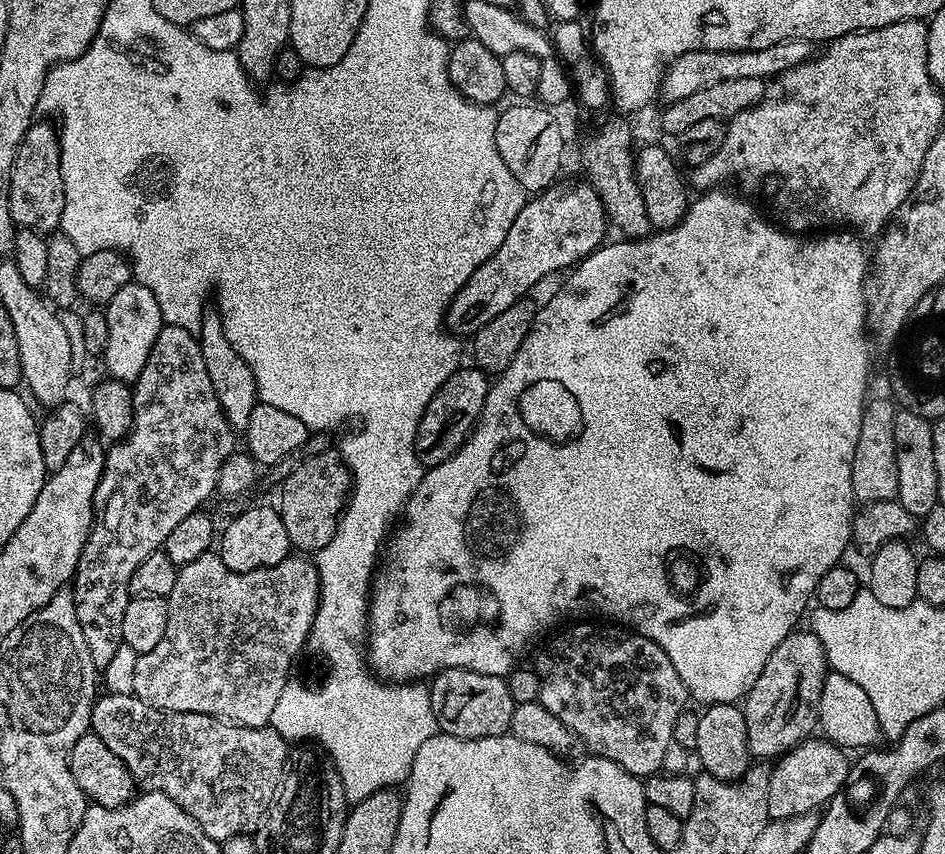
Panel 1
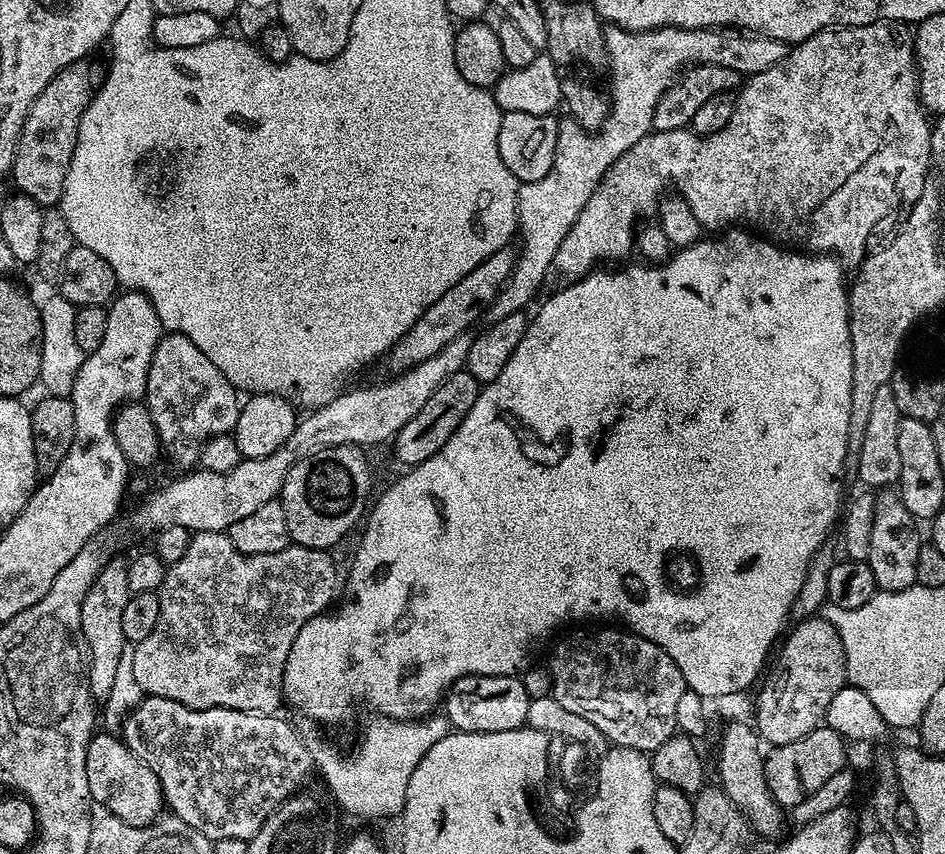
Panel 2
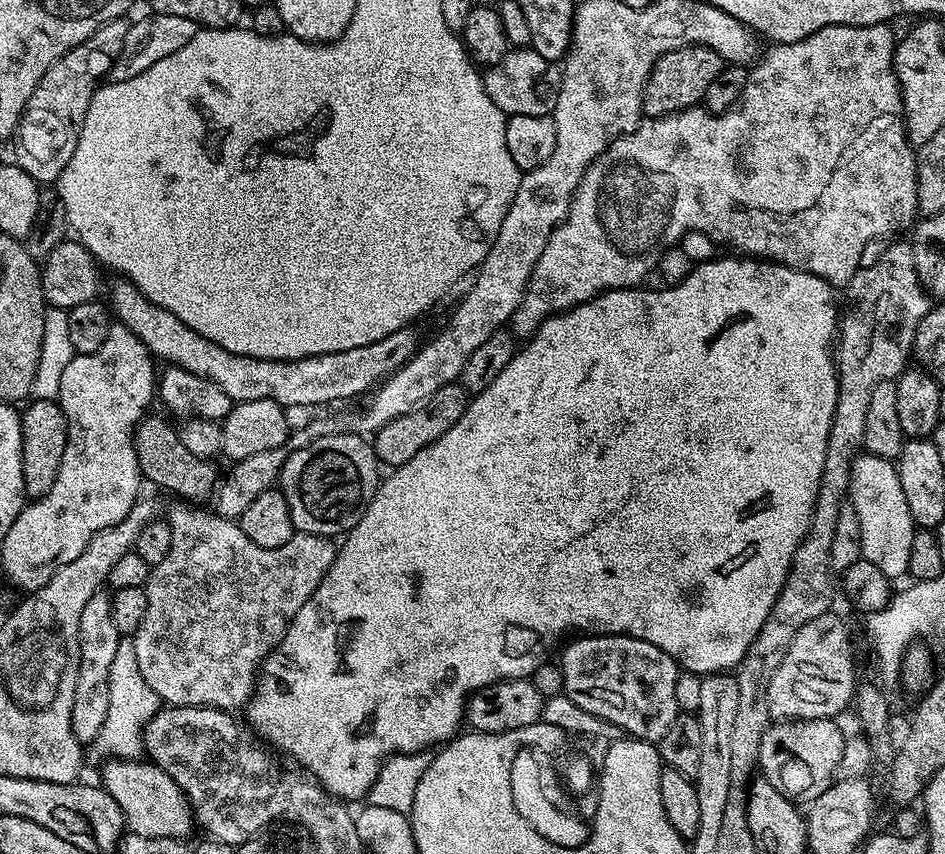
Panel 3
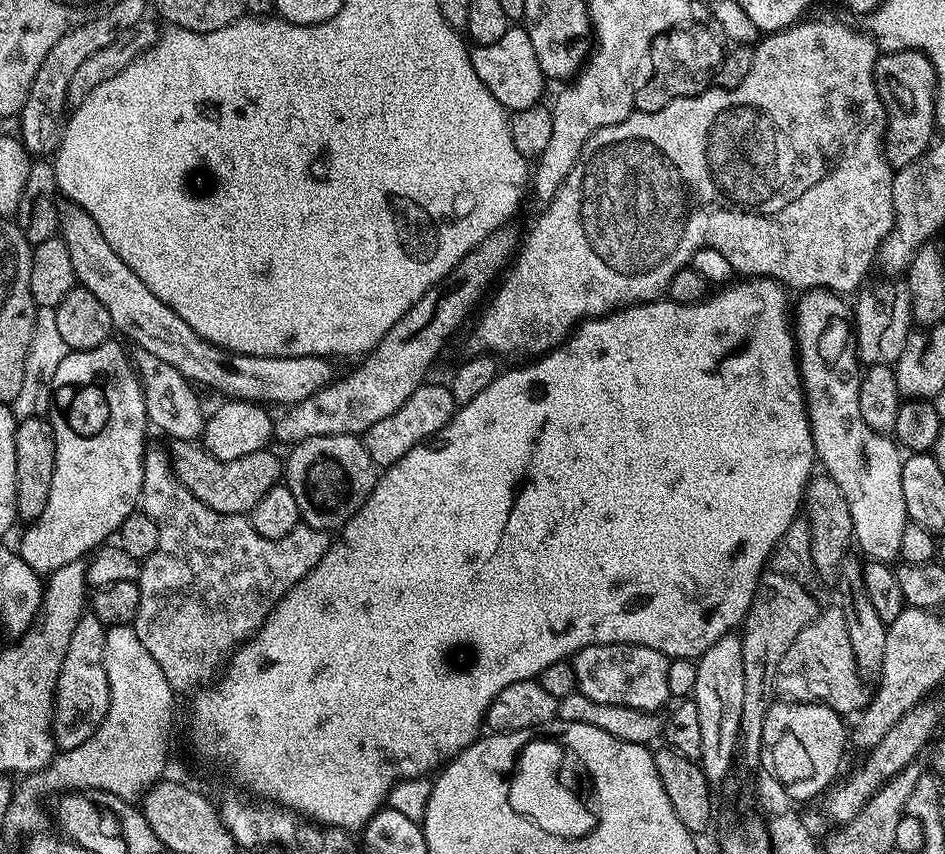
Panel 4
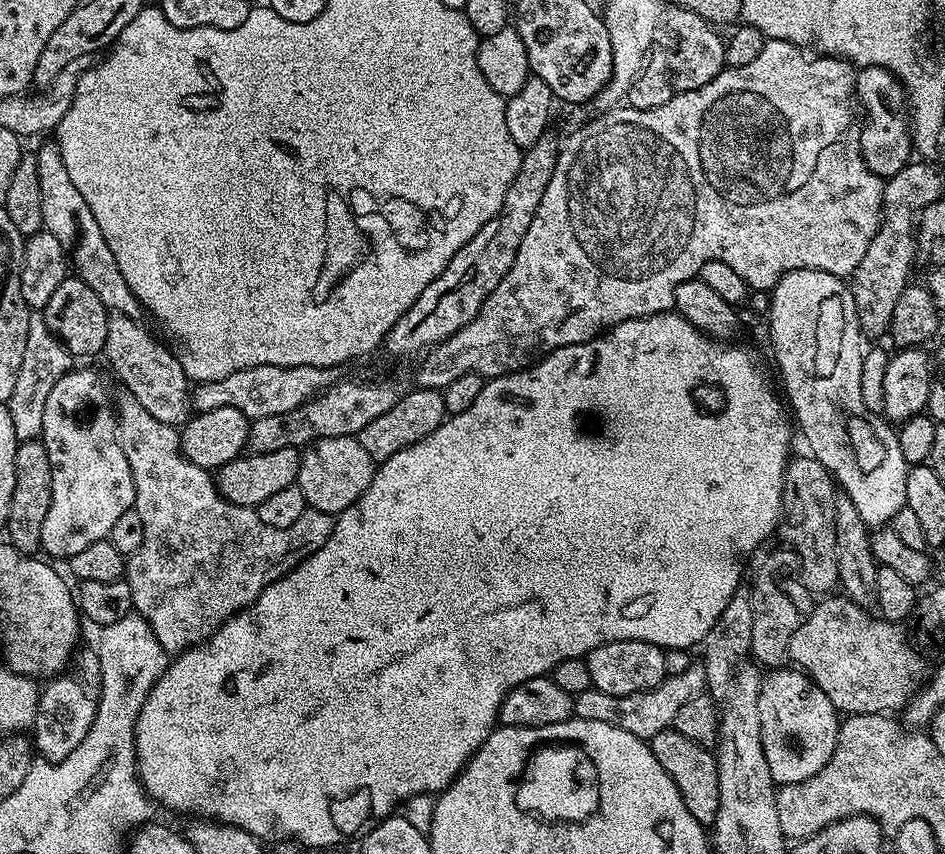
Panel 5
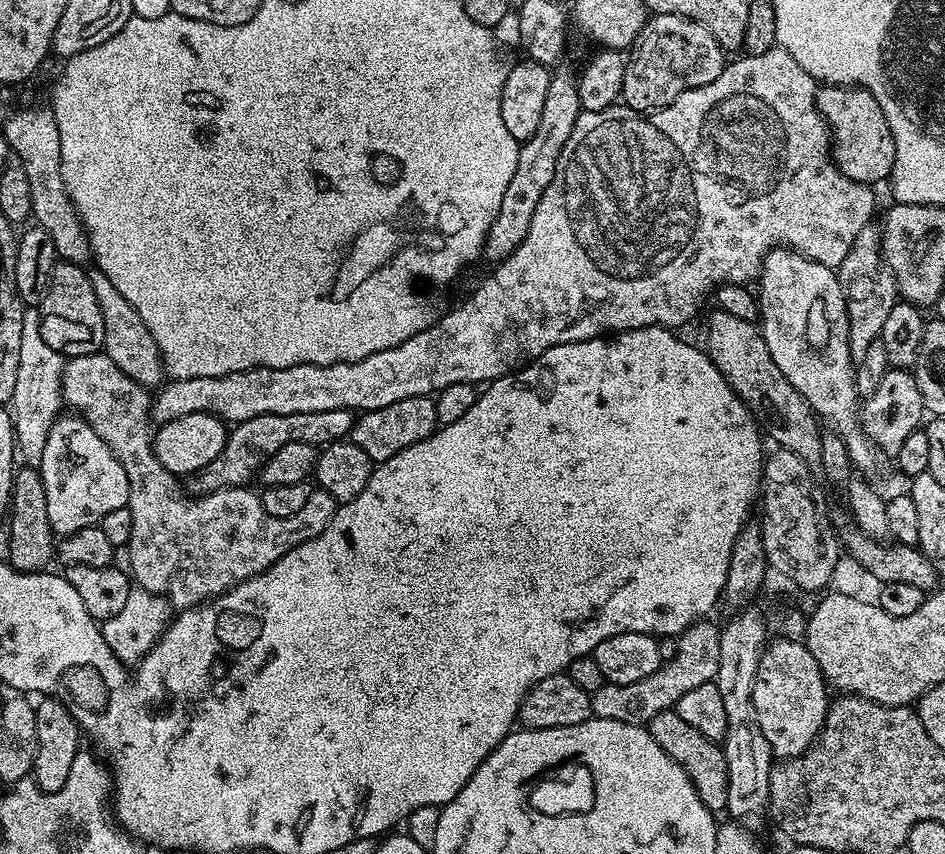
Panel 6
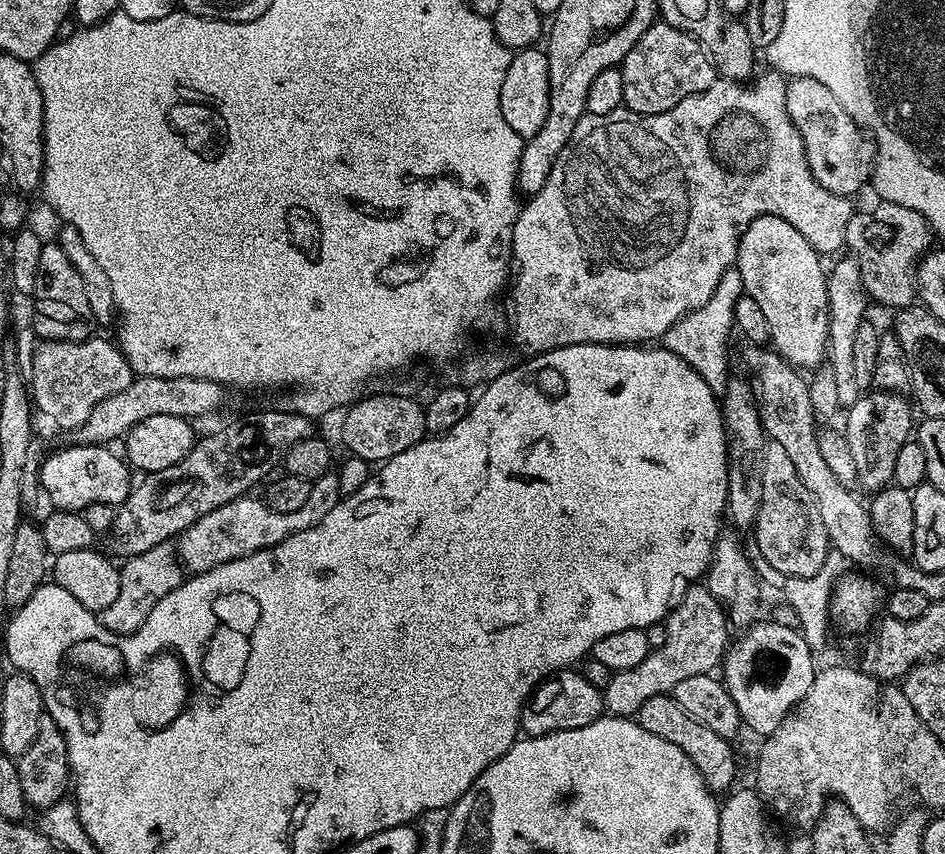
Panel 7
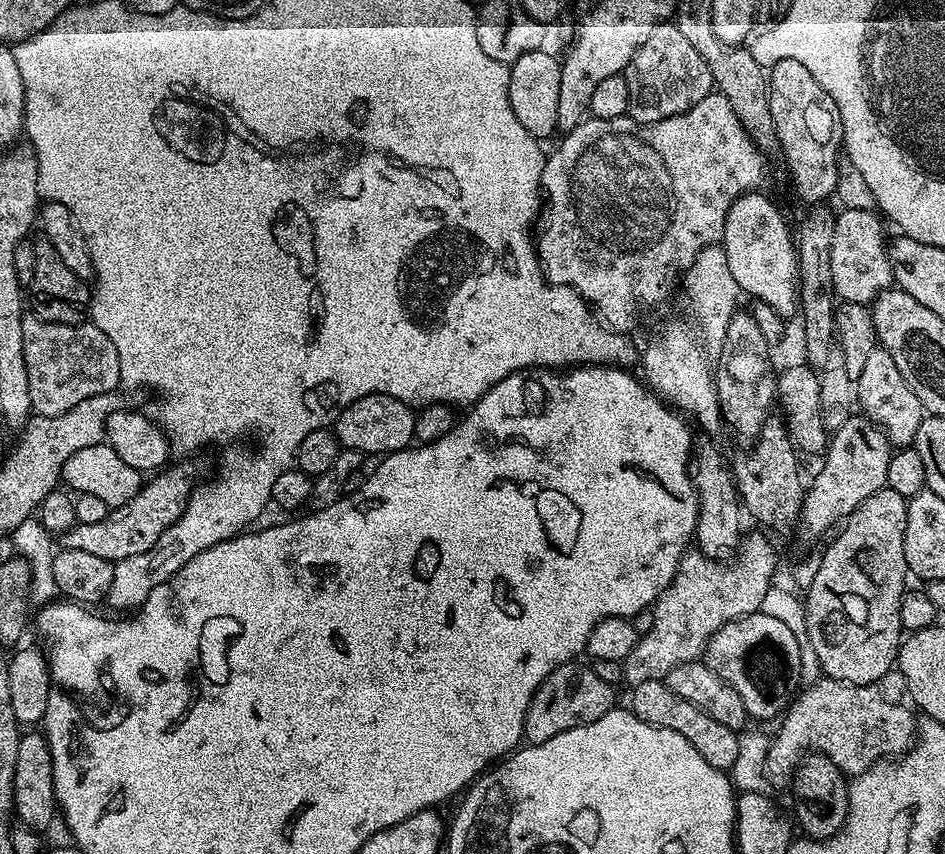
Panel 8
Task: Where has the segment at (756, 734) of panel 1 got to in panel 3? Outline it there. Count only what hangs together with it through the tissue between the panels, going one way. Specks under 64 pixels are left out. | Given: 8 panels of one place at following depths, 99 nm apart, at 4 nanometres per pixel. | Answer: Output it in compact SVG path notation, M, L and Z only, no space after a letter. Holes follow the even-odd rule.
M823 612L794 634L782 666L778 666L774 678L770 678L770 710L777 721L836 718L847 704L853 703L858 681L856 664L852 661L852 640L843 618L834 613Z

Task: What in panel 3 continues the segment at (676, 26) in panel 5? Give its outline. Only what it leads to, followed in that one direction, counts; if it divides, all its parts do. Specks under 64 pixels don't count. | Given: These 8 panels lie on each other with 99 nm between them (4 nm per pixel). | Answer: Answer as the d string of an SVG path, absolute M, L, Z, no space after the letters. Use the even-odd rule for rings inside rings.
M691 44L662 54L662 58L658 58L658 62L652 67L644 87L643 115L648 118L669 116L684 108L697 107L703 101L710 82L714 82L714 78L718 78L725 67L726 62L717 52L701 44Z

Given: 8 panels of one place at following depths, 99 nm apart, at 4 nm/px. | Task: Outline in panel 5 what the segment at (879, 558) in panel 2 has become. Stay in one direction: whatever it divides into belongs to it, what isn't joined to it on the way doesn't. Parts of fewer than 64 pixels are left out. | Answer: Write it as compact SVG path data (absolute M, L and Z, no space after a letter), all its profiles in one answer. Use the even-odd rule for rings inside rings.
M790 270L776 285L770 289L772 301L768 304L768 336L772 339L772 356L776 359L776 368L780 371L780 380L784 383L784 388L788 391L786 404L794 417L795 427L804 435L804 440L808 443L807 450L810 456L822 464L838 485L839 491L849 496L854 502L855 509L861 514L862 520L869 529L880 530L891 525L894 514L902 510L908 502L906 498L906 478L910 465L906 458L902 458L902 449L898 447L897 429L883 415L866 410L866 402L862 402L862 358L866 351L865 341L862 339L858 314L854 306L851 287L841 277L834 274L826 274L822 270Z

